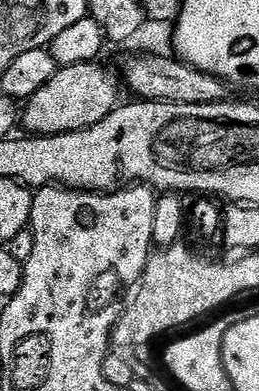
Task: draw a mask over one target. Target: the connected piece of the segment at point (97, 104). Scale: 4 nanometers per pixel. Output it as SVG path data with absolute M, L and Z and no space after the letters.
M103 62L83 63L82 65L70 65L56 70L54 77L34 93L34 97L26 100L22 107L22 127L25 127L27 134L32 137L41 135L61 135L71 131L81 131L90 125L98 125L102 117L106 117L121 102L120 91L122 92L122 83L108 67L103 67Z

